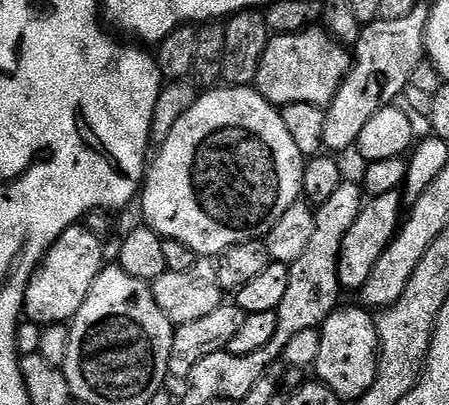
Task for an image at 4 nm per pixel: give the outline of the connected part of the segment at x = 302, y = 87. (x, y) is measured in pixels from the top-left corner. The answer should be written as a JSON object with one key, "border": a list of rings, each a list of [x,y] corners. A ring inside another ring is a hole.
{"border":[[[325,29],[273,35],[258,63],[255,90],[278,108],[292,103],[310,103],[324,108],[345,79],[350,62],[350,52]]]}

